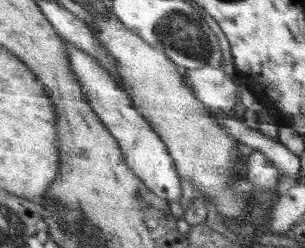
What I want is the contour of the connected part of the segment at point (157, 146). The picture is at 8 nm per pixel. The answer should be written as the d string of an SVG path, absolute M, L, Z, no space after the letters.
M64 40L64 45L67 48L68 61L72 65L72 73L76 75L76 81L83 86L84 93L87 94L87 102L99 114L100 121L114 135L120 150L126 155L127 164L152 193L165 199L168 204L171 201L179 201L181 196L179 172L171 152L156 133L155 128L135 108L130 95L120 87L115 77L104 70L104 67L100 66L91 54L66 40Z

